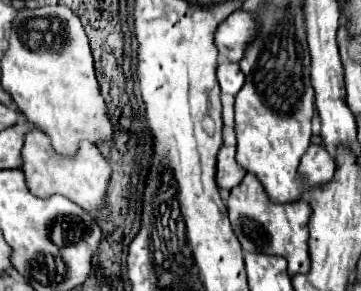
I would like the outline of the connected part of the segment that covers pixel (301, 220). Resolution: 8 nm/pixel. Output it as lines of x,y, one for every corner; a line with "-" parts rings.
246,173
240,185
230,191
226,201
230,223
234,227
236,237
242,243
244,251
252,253
270,253
282,255
288,261
288,273
308,273
310,257
308,257
308,215
312,215
310,205
304,199
292,203
272,203
266,197
262,183
254,173

